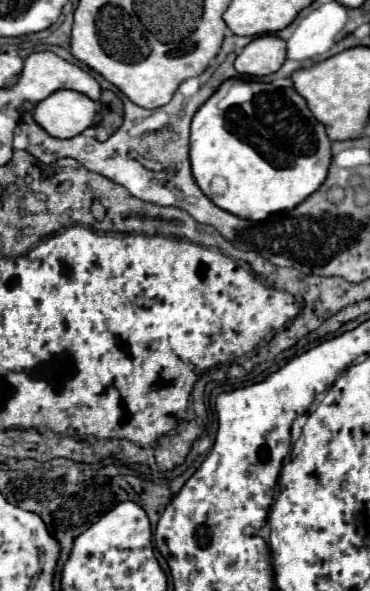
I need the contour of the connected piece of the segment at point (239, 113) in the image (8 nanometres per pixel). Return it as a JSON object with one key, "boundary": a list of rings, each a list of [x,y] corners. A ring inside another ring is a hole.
{"boundary":[[[238,78],[226,80],[216,94],[202,104],[190,126],[190,163],[192,176],[200,190],[222,210],[244,220],[264,220],[272,212],[296,208],[326,180],[332,162],[330,140],[324,124],[320,124],[306,106],[306,100],[294,90],[274,90],[264,82],[244,82]],[[224,176],[228,190],[222,196],[210,192],[210,180]]]}

